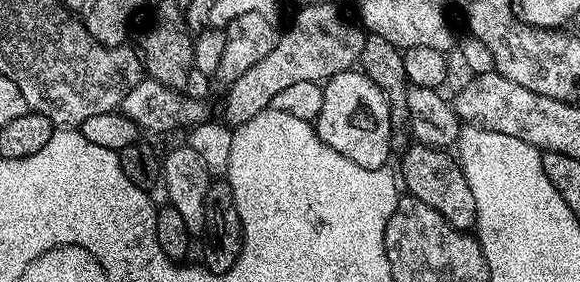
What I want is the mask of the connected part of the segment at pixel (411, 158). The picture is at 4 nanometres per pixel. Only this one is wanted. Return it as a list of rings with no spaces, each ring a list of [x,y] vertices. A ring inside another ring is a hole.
[[[414,143],[401,154],[400,161],[400,177],[409,196],[428,203],[428,207],[437,211],[452,227],[470,231],[477,226],[476,198],[472,195],[472,187],[468,187],[468,179],[462,174],[461,164],[449,152],[429,149],[427,145]]]

